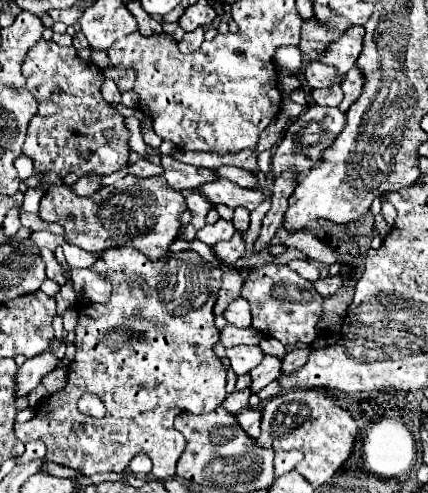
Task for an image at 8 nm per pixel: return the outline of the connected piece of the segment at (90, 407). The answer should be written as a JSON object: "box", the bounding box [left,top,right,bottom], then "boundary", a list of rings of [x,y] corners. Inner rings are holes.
{"box":[78,394,106,418],"boundary":[[[84,394],[80,400],[78,400],[78,410],[86,416],[92,416],[92,418],[104,418],[106,416],[106,406],[104,402],[94,396],[94,394]]]}

